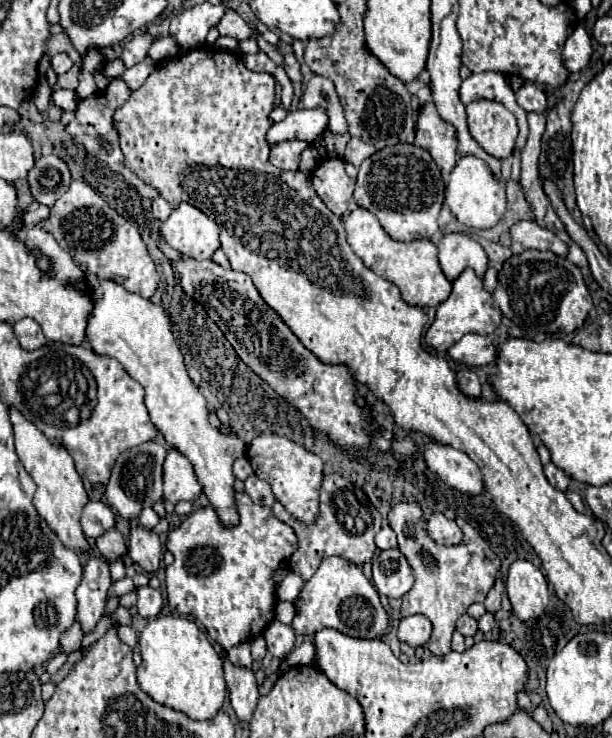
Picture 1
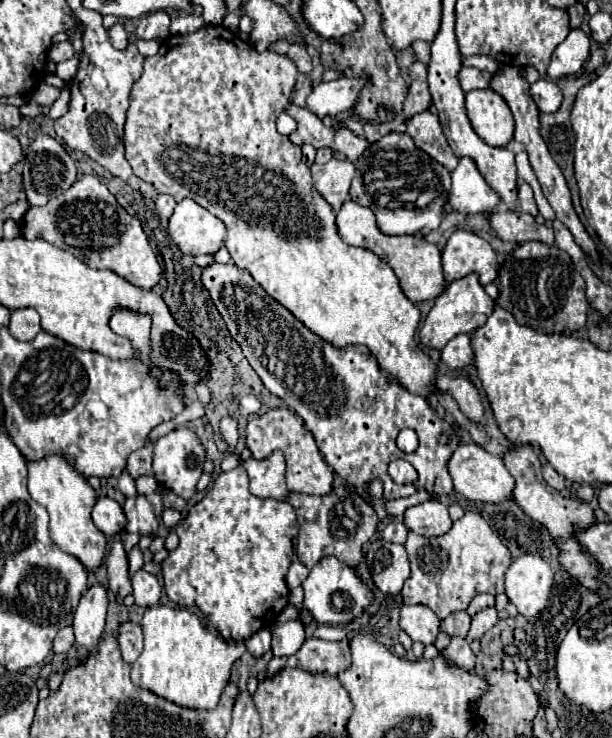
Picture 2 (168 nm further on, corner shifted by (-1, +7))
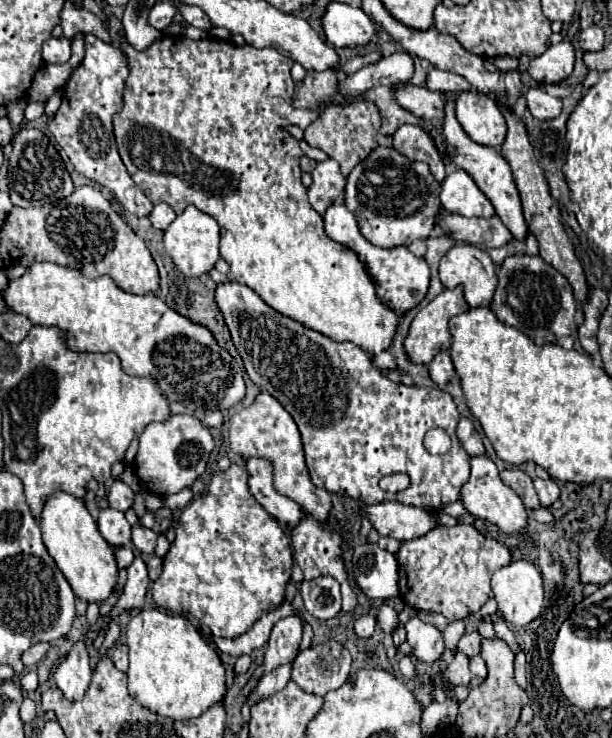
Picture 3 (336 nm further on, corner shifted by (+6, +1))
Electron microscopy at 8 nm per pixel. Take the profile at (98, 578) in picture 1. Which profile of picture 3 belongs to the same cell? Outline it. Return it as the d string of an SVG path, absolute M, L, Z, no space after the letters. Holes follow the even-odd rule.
M85 641L73 643L69 655L53 671L53 679L67 699L77 701L85 695L91 683L91 665L89 665L89 651Z

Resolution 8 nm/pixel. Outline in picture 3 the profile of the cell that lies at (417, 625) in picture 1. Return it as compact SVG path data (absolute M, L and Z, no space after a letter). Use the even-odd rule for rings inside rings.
M413 615L405 623L405 631L407 631L407 643L413 647L413 655L419 661L433 665L443 655L443 651L445 651L443 635L433 625L429 625L429 623L421 621L417 615Z

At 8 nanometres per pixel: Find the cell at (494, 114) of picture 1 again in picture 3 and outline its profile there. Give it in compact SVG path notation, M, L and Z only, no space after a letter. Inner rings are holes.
M465 91L459 93L455 105L457 121L475 143L499 147L505 141L505 117L495 99L479 91Z

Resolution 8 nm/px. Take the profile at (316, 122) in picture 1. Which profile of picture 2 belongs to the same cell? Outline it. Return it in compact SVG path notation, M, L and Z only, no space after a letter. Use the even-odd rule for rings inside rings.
M340 77L328 83L320 83L308 95L308 109L318 117L340 115L352 109L366 85L366 77Z

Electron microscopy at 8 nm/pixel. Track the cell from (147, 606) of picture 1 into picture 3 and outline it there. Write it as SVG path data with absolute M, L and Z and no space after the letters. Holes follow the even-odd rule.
M135 557L135 561L127 567L127 583L123 587L123 595L119 597L117 605L111 611L111 617L115 619L121 611L127 609L143 609L147 587L149 587L149 577L145 561L141 557Z

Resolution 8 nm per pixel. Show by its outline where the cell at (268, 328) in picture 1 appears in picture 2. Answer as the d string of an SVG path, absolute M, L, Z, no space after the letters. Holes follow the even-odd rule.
M212 263L202 271L204 287L208 289L214 305L218 307L220 315L224 317L230 335L236 339L236 343L242 347L248 363L262 379L264 387L280 397L296 415L304 419L304 425L314 435L316 445L326 461L326 465L342 479L346 479L350 485L364 485L372 479L380 479L384 485L384 499L400 499L414 495L420 487L436 493L436 495L450 495L454 491L452 477L448 473L448 459L460 445L460 439L456 435L456 425L448 423L446 419L440 419L436 411L430 407L428 399L422 395L410 393L406 387L402 387L398 381L388 379L380 367L376 357L366 351L364 347L334 347L332 343L324 341L316 333L298 321L296 329L296 317L282 307L278 301L274 301L254 279L248 271L238 269L234 263ZM400 429L414 429L418 433L418 449L414 453L404 453L396 447L396 437ZM442 431L452 433L452 441L448 445L438 443L438 435ZM394 459L408 459L414 469L418 471L418 483L410 485L396 485L388 475L388 463Z

